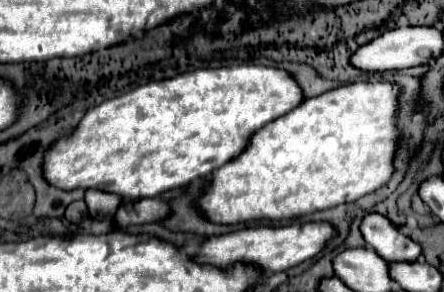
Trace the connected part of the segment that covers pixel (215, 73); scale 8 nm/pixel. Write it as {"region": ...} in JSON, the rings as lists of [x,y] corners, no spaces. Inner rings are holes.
{"region":[[[258,65],[196,69],[174,79],[142,85],[126,95],[108,99],[102,105],[86,111],[70,137],[60,137],[46,149],[42,177],[48,181],[48,185],[62,191],[98,189],[114,193],[122,201],[146,199],[146,203],[122,205],[122,211],[118,211],[118,225],[128,227],[152,223],[168,215],[166,203],[152,197],[160,197],[162,191],[188,185],[190,181],[200,179],[228,163],[246,147],[246,141],[254,131],[286,115],[298,103],[302,103],[302,91],[298,83],[282,69]]]}

